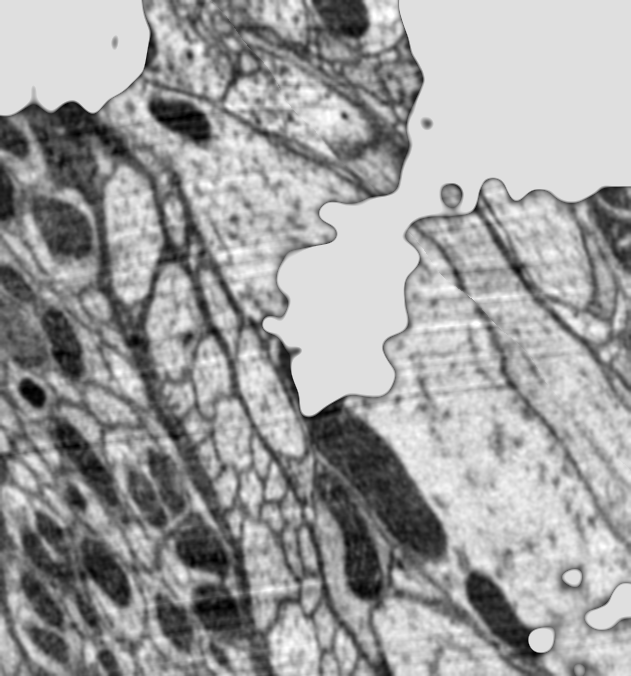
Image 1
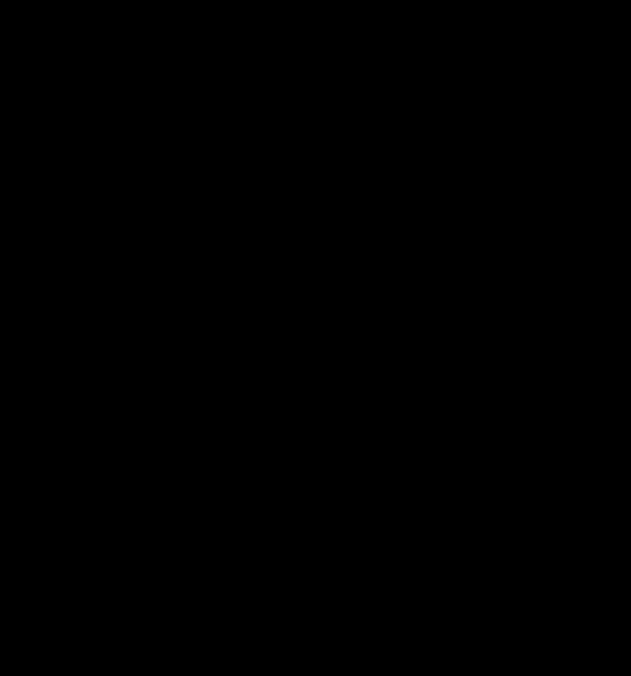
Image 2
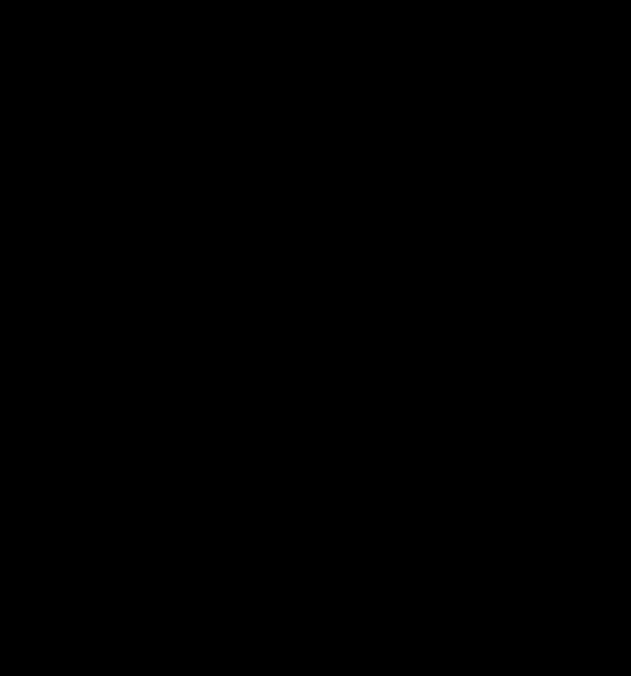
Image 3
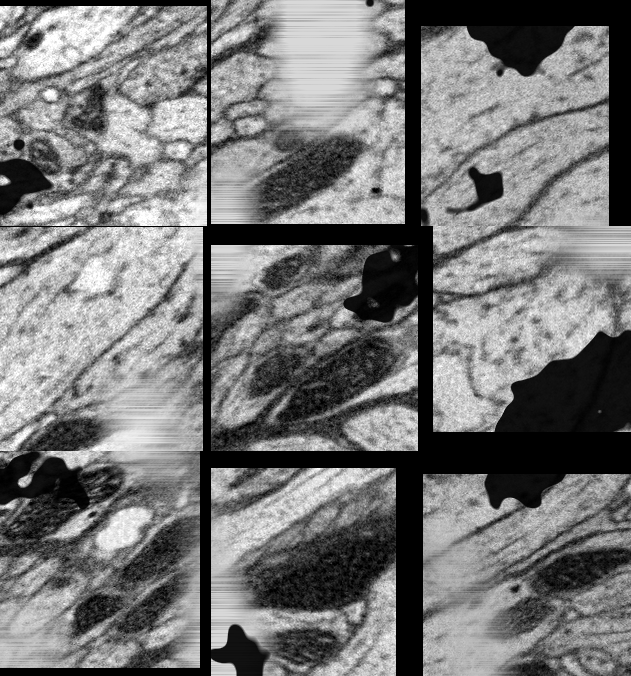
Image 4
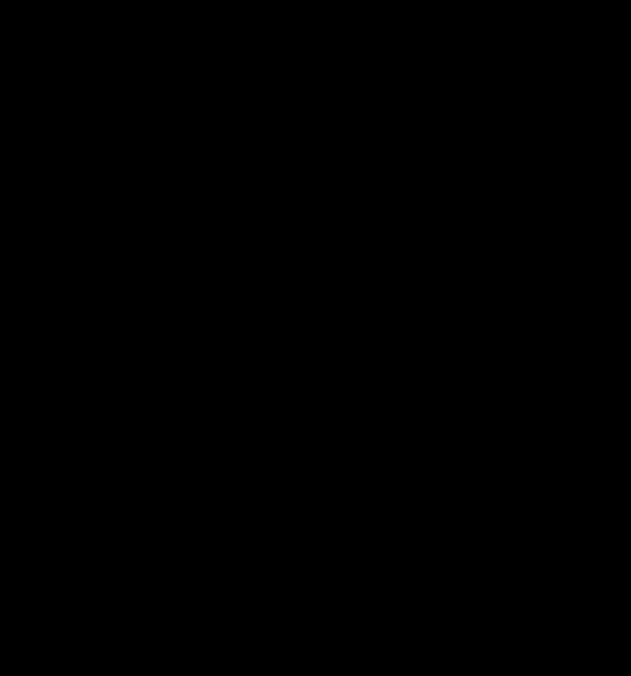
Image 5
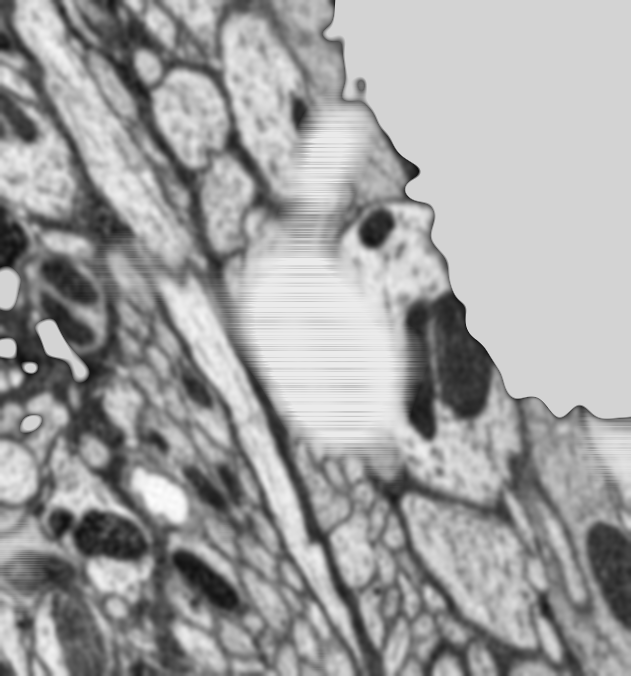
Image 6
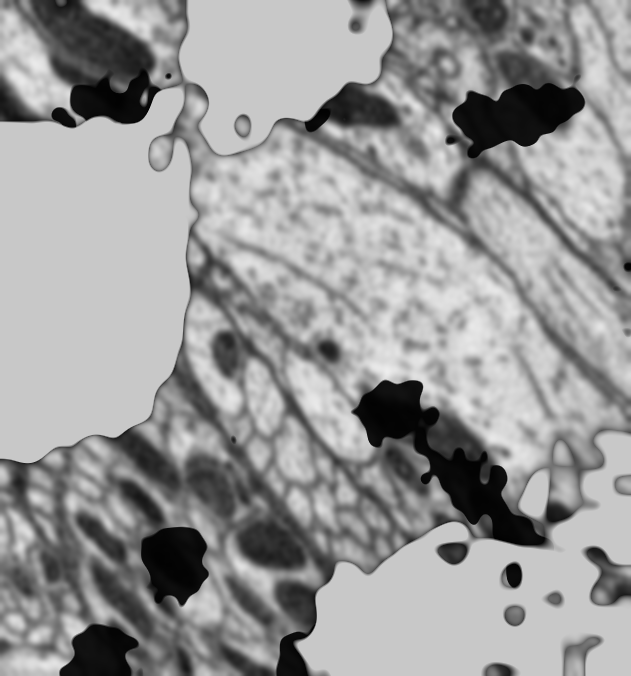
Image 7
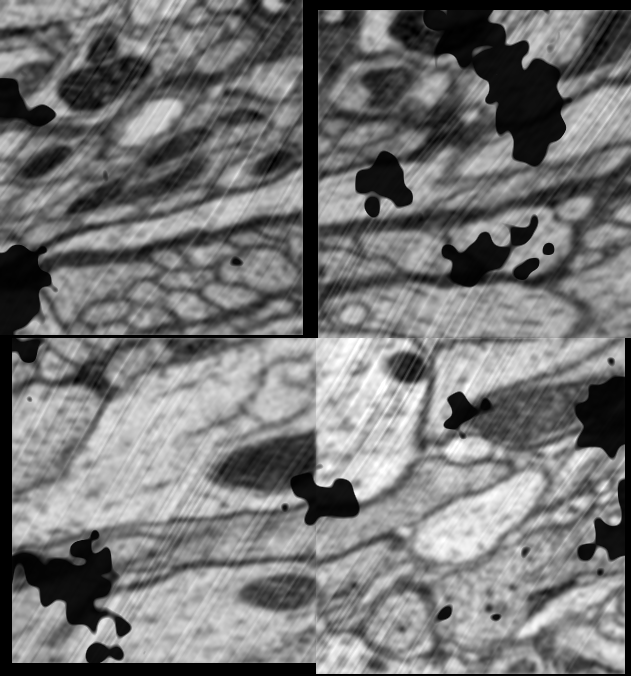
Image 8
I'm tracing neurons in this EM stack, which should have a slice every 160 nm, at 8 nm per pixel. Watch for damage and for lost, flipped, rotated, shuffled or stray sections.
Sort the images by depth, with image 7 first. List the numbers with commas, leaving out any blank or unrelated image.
7, 1, 4, 8, 6

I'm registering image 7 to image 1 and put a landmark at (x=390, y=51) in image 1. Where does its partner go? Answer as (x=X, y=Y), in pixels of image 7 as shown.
(x=411, y=14)

